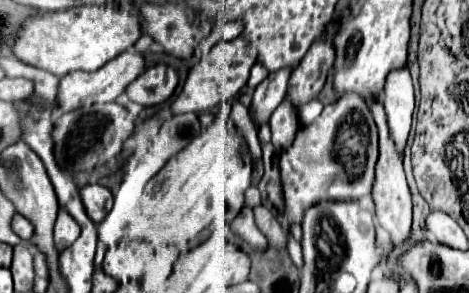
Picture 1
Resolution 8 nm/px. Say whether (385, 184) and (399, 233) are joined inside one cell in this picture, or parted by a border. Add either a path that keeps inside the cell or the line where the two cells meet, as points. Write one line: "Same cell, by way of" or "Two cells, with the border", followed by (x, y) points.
Same cell, by way of (394, 209)

